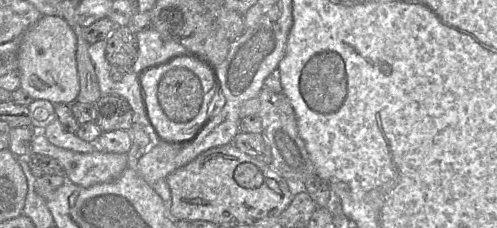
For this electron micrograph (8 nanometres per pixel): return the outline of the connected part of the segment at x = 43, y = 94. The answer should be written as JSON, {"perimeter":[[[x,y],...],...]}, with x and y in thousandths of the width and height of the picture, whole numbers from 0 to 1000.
{"perimeter":[[[85,70],[44,158],[34,316],[40,390],[66,439],[143,461],[161,395],[153,272],[153,158],[139,105],[113,70]]]}

